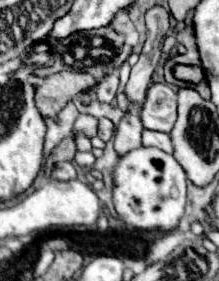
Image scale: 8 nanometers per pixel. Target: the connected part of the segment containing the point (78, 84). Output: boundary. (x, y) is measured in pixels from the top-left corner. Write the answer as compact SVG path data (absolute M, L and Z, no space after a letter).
M60 72L44 80L42 86L36 88L36 106L40 108L42 116L54 116L60 112L66 102L80 96L86 90L94 90L96 78L86 72Z

